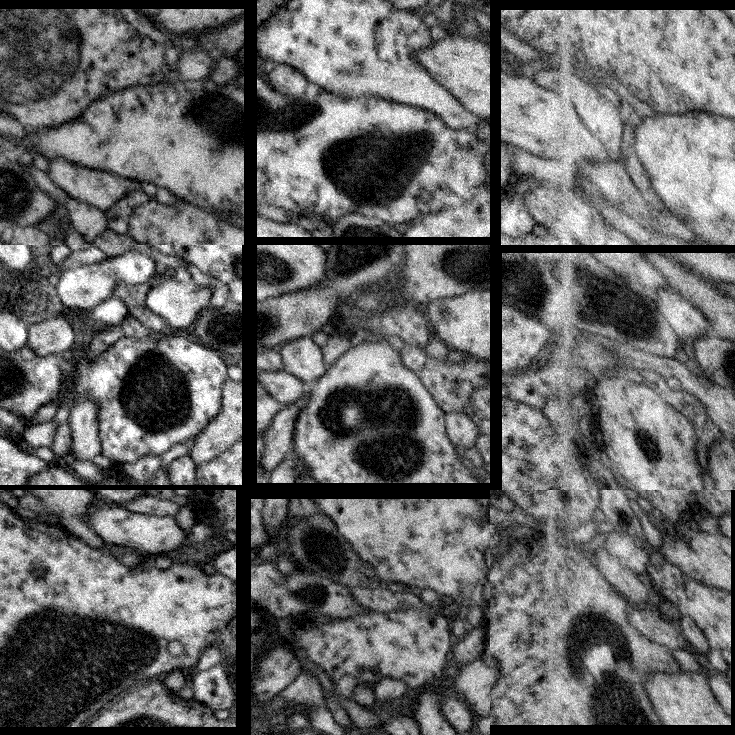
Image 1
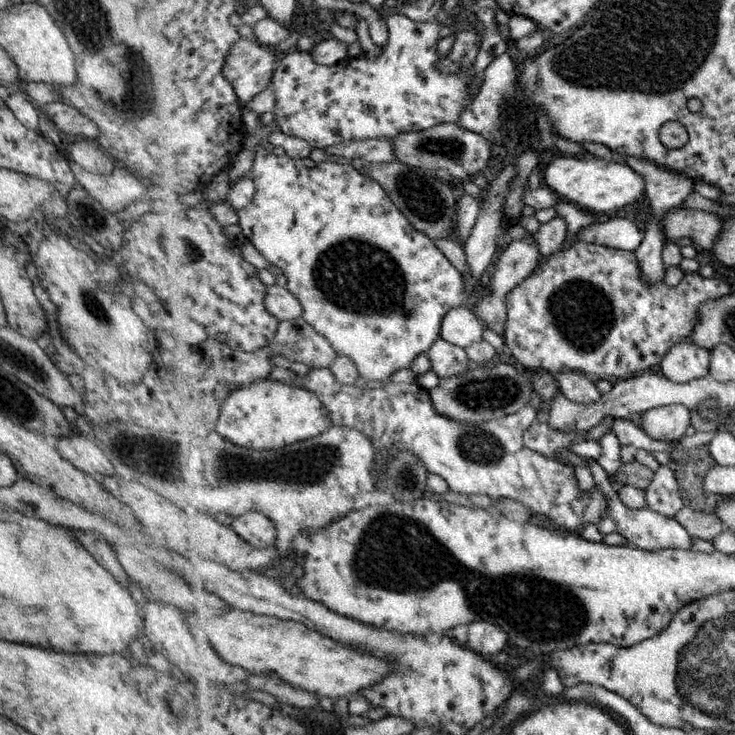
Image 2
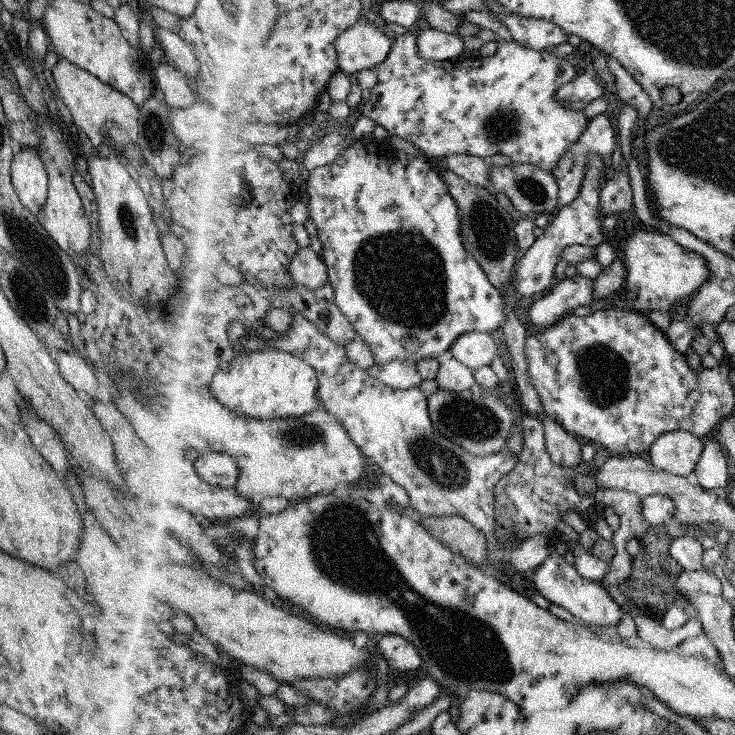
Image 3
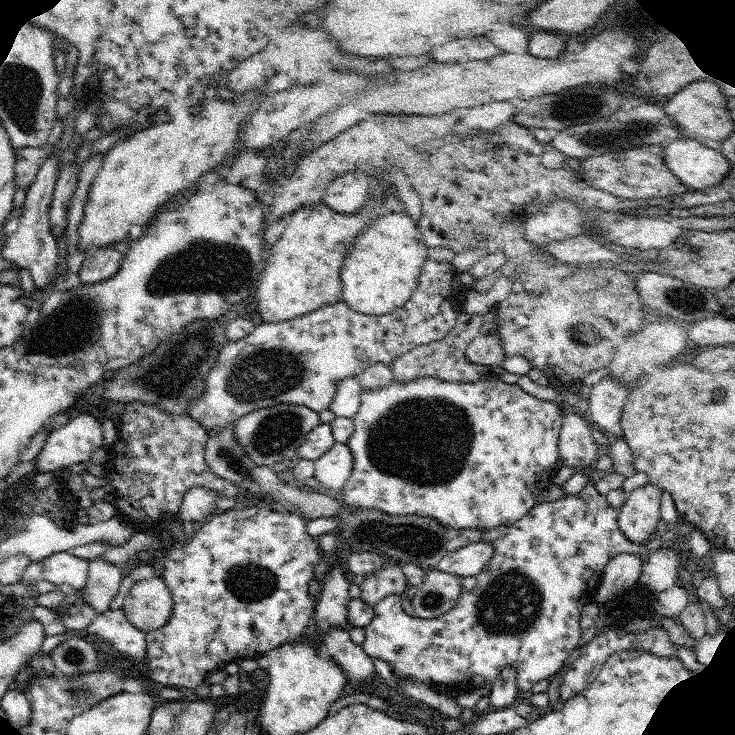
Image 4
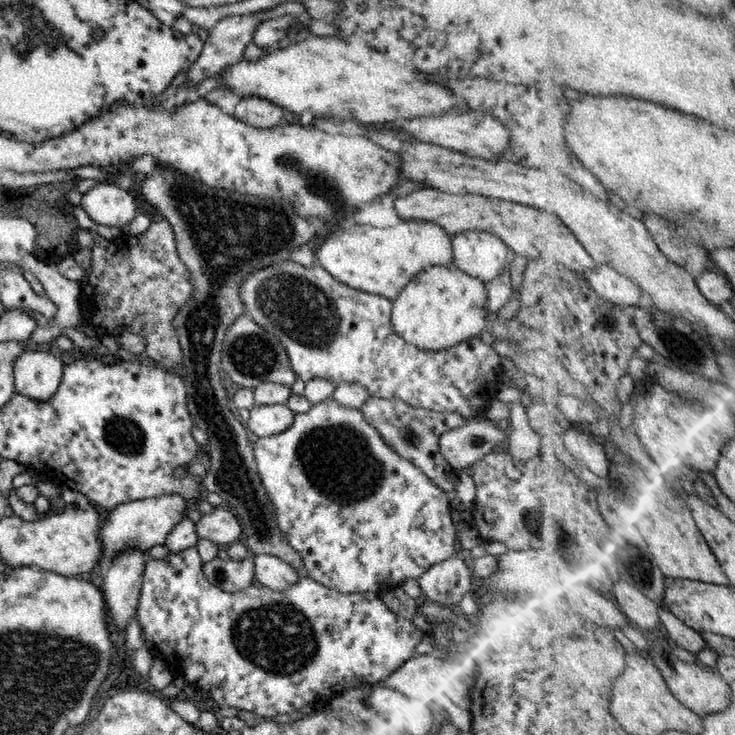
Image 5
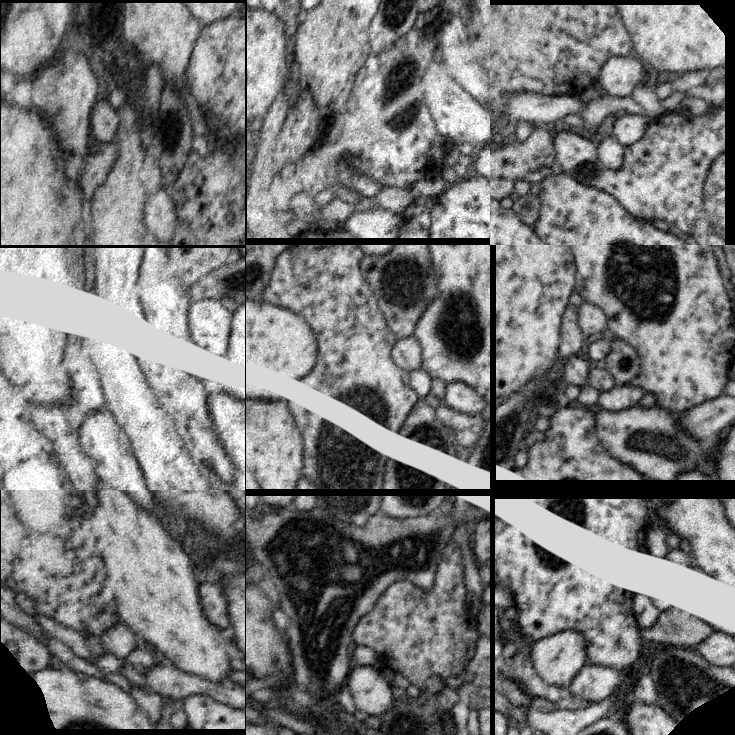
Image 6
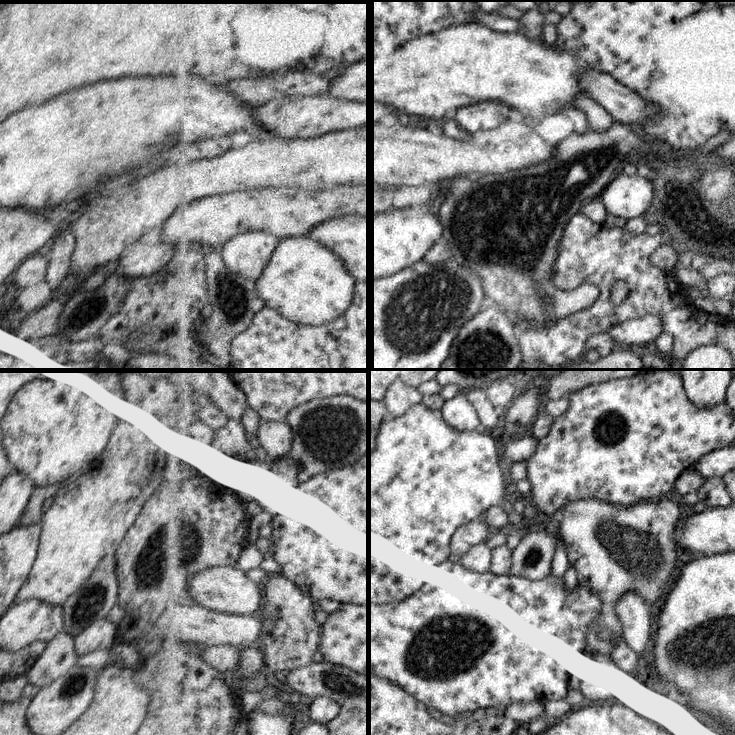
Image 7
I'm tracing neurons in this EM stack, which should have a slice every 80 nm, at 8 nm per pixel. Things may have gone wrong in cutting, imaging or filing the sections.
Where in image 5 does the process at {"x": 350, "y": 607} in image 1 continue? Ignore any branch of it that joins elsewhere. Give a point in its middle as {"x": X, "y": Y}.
{"x": 230, "y": 576}

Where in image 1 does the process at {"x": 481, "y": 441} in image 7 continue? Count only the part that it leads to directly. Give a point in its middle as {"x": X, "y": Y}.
{"x": 376, "y": 442}

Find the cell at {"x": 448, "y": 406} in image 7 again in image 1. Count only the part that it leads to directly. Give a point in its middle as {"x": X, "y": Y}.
{"x": 286, "y": 389}

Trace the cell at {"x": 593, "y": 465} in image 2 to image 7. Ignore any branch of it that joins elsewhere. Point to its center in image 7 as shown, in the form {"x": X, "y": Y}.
{"x": 629, "y": 196}

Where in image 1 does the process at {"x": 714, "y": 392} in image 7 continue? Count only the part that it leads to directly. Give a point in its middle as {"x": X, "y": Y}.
{"x": 54, "y": 336}

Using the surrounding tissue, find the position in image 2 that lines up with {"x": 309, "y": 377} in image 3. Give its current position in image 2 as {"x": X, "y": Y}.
{"x": 315, "y": 402}

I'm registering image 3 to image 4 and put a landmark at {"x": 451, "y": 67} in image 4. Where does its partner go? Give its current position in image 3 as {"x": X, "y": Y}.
{"x": 61, "y": 438}

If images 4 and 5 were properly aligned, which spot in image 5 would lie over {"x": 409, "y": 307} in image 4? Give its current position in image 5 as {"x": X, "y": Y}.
{"x": 435, "y": 364}

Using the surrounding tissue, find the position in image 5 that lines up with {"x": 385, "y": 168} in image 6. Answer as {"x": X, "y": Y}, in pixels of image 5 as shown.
{"x": 505, "y": 486}

